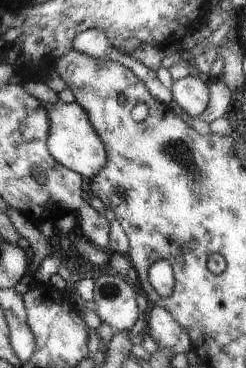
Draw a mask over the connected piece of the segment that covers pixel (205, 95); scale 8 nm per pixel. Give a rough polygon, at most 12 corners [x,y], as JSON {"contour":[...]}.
{"contour":[[187,76],[172,84],[187,118],[200,118],[210,106],[205,77]]}

